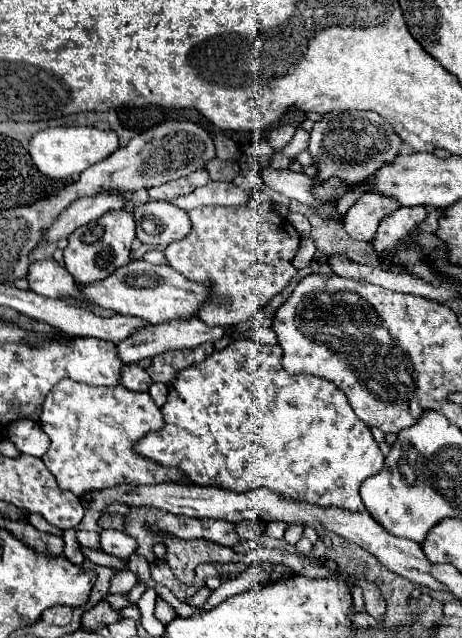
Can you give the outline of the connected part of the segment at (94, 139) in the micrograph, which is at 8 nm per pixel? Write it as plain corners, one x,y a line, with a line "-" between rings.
52,127
38,131
30,143
28,153
34,167
48,179
76,179
90,165
110,157
118,149
118,137
114,131
100,131
94,127

